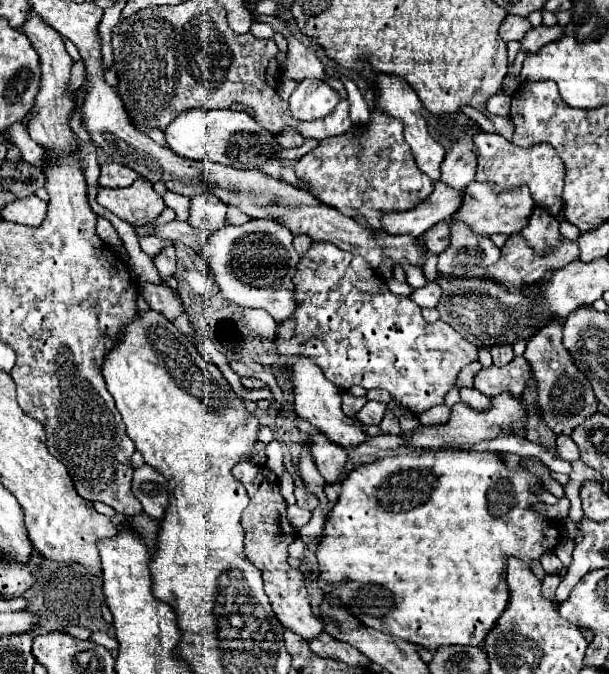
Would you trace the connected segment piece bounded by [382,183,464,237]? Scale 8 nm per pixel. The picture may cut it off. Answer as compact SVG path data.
M436 183L434 191L428 195L428 199L422 201L422 205L410 209L410 211L388 211L382 213L382 231L390 235L422 235L434 223L450 221L452 213L460 207L464 189L452 189L444 183Z

